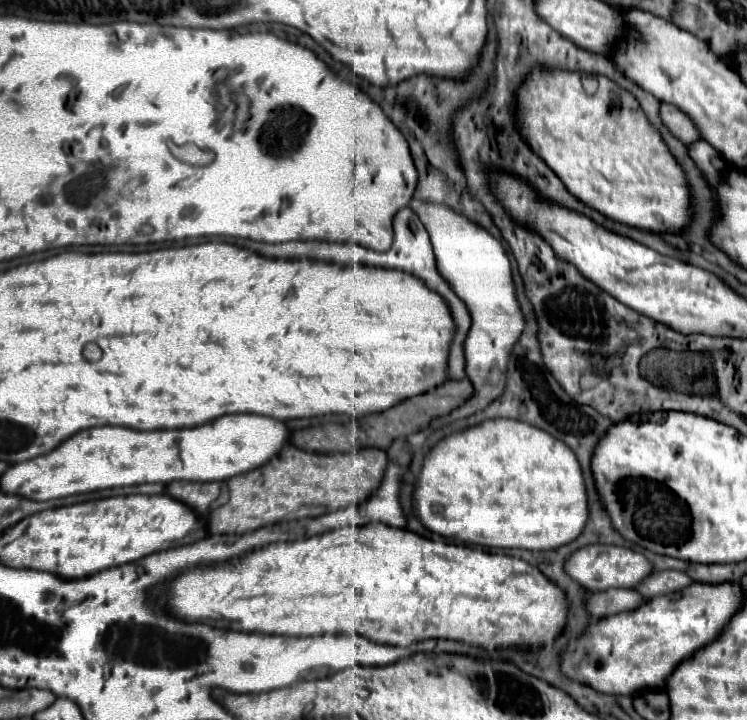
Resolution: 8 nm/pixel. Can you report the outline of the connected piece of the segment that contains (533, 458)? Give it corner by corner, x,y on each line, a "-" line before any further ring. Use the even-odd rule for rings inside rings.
490,419
442,439
426,457
418,477
414,511
422,523
454,541
502,549
550,551
572,543
588,523
588,495
580,463
554,435
514,419

